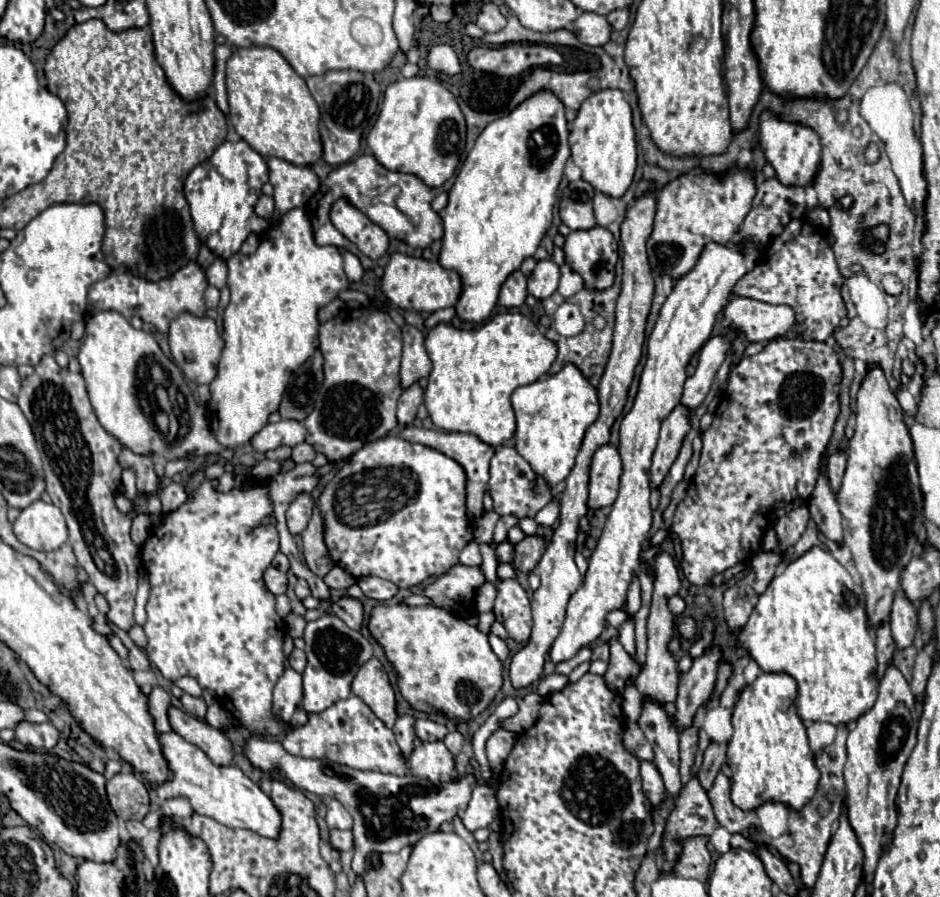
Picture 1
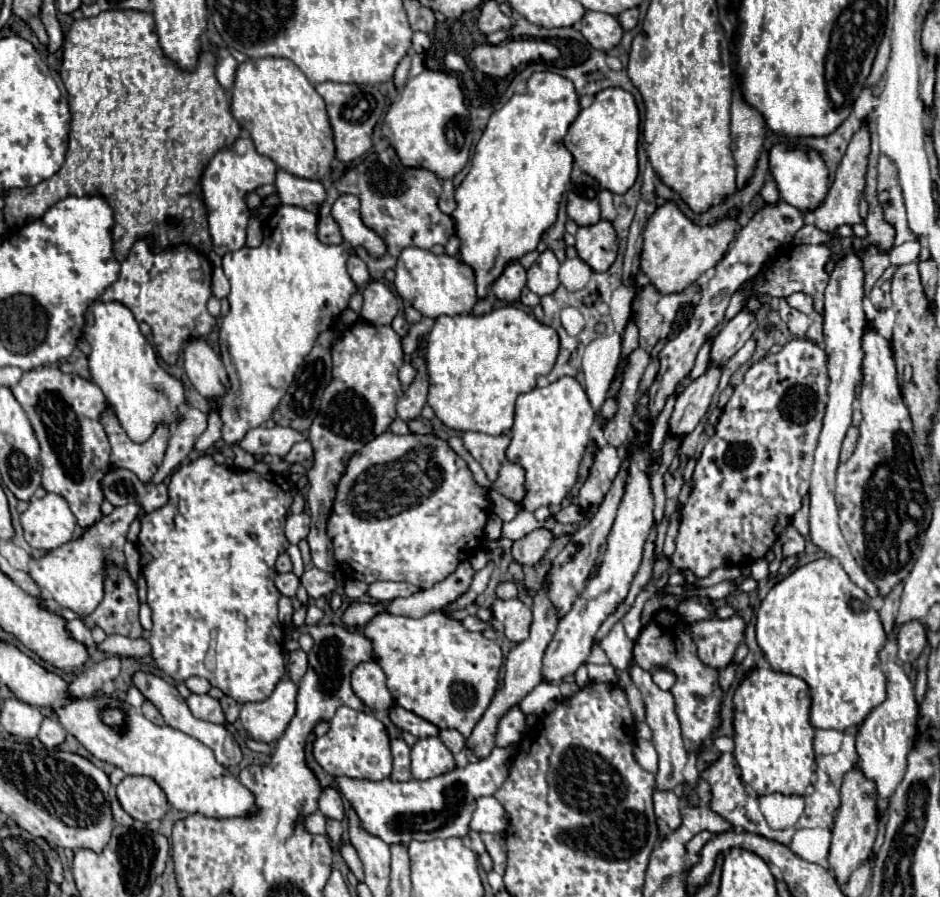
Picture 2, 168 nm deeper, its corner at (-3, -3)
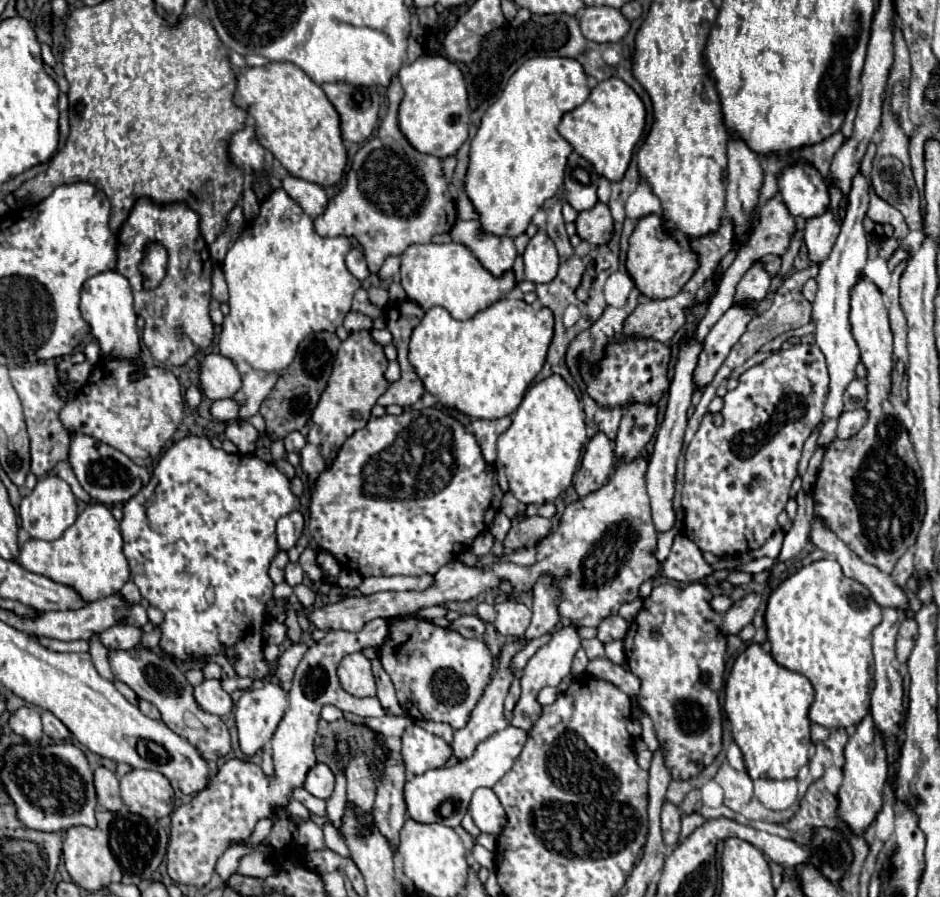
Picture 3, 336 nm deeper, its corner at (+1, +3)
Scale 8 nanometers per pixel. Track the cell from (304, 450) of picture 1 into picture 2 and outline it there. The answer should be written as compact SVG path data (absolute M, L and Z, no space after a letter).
M308 441L296 443L290 449L290 453L284 457L284 461L288 461L288 463L304 463L306 459L312 459L312 445Z

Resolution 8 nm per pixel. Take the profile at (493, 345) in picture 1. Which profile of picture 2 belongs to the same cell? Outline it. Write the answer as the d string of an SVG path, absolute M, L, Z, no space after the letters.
M505 305L498 309L474 317L474 315L442 315L434 321L432 331L428 333L426 361L430 375L430 393L428 405L434 409L436 417L454 431L480 431L486 435L504 435L512 431L514 423L514 403L520 393L526 393L536 387L540 375L548 375L558 357L558 333L538 323L532 315L514 305Z

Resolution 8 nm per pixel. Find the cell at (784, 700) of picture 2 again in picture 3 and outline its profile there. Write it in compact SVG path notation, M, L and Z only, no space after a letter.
M750 643L736 657L726 679L724 709L752 779L794 779L798 769L808 763L808 747L812 743L808 709L812 701L812 683L804 675L780 667L772 655L764 651L762 643Z

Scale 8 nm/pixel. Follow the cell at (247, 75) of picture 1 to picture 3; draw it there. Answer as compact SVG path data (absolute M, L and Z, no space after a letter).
M272 61L264 67L252 67L238 75L234 103L254 117L258 141L298 179L330 187L338 185L348 163L342 141L340 115L316 85L294 63Z

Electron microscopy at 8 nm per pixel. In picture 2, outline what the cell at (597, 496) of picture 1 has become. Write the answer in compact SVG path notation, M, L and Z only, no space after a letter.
M604 445L602 449L598 449L594 463L590 467L590 475L578 495L580 507L586 515L596 513L596 507L600 507L600 503L604 501L604 495L612 487L612 479L616 479L620 465L622 465L622 459L620 459L616 447Z

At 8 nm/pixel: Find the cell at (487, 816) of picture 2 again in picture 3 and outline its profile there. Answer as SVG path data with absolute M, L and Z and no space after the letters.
M488 787L476 789L476 793L472 795L470 813L482 833L498 835L506 825L506 811L496 793Z

